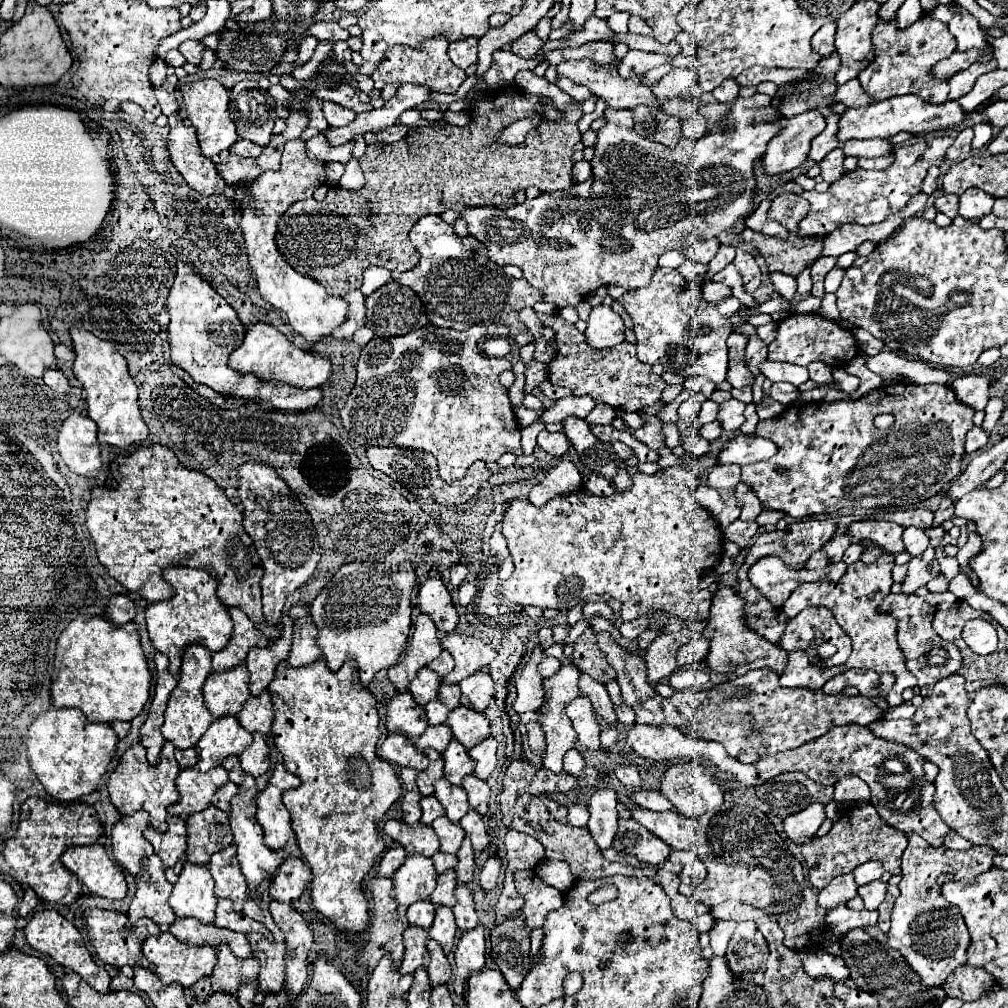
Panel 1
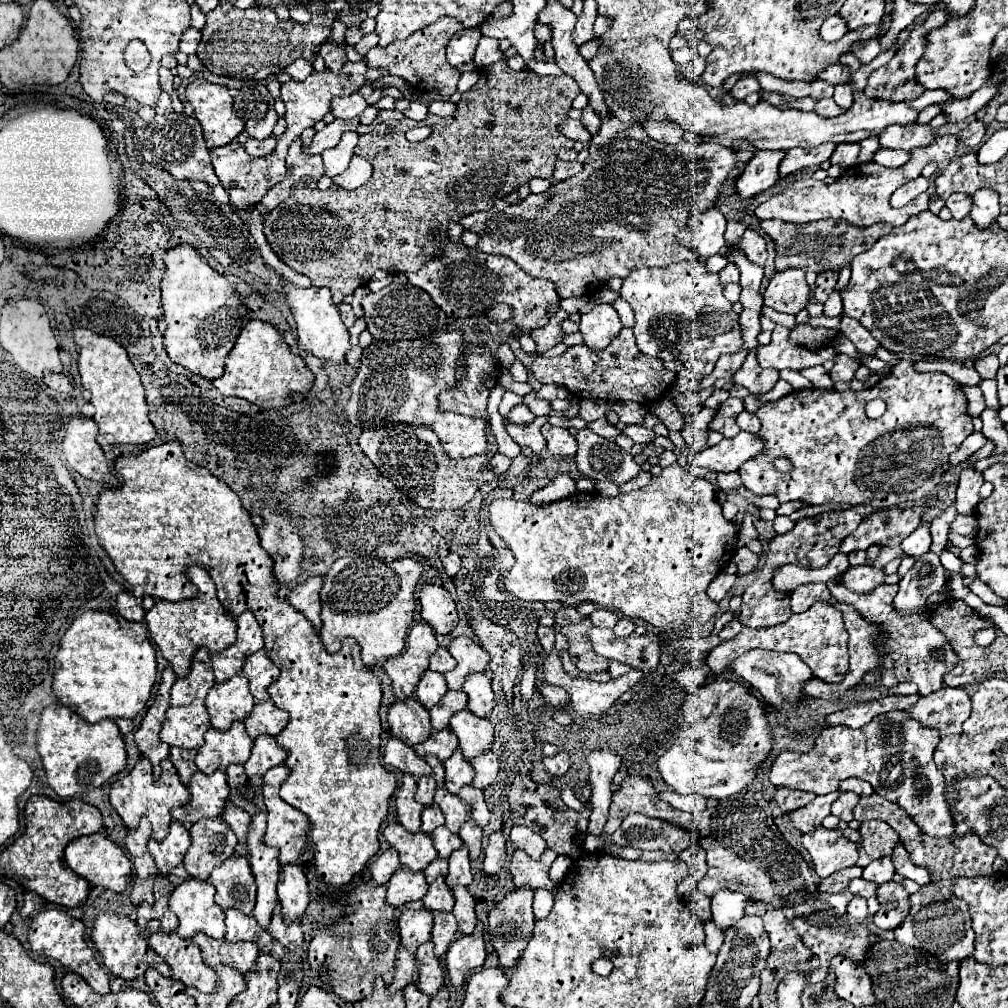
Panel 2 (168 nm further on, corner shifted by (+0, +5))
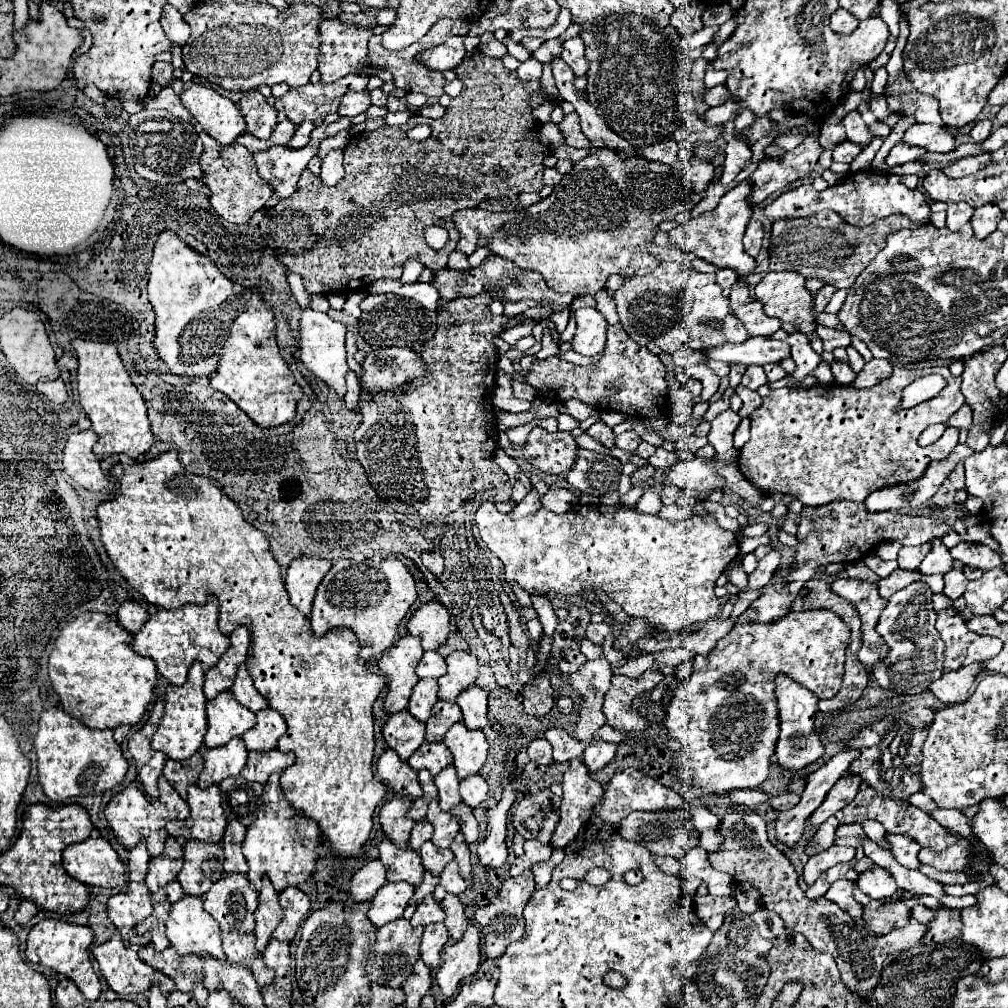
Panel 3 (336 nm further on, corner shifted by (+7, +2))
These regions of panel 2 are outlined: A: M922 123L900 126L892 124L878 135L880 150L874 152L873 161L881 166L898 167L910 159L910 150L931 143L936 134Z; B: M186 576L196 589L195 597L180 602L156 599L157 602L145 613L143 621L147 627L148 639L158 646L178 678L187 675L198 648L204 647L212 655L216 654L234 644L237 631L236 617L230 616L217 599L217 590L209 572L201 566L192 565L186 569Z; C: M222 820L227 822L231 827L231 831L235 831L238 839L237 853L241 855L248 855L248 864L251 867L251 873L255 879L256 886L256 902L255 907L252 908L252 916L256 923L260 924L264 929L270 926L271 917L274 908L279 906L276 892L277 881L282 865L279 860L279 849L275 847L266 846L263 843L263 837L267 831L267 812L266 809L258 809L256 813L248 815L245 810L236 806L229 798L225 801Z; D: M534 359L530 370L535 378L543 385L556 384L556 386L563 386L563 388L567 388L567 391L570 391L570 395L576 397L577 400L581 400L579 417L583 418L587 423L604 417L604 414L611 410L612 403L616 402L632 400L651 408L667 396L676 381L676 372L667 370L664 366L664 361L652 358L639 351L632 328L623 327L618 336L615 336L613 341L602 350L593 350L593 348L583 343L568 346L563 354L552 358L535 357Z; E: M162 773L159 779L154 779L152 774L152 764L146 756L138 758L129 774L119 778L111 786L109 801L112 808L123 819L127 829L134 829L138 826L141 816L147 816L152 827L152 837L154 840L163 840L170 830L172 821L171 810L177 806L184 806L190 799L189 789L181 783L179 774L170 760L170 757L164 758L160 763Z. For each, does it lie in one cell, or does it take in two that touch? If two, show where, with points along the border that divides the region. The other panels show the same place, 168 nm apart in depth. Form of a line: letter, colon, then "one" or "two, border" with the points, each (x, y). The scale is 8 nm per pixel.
A: two, border (880, 148), (889, 147), (909, 151)
B: one
C: two, border (249, 816), (244, 841), (247, 854)
D: two, border (581, 400), (583, 398), (599, 398), (611, 403)
E: one

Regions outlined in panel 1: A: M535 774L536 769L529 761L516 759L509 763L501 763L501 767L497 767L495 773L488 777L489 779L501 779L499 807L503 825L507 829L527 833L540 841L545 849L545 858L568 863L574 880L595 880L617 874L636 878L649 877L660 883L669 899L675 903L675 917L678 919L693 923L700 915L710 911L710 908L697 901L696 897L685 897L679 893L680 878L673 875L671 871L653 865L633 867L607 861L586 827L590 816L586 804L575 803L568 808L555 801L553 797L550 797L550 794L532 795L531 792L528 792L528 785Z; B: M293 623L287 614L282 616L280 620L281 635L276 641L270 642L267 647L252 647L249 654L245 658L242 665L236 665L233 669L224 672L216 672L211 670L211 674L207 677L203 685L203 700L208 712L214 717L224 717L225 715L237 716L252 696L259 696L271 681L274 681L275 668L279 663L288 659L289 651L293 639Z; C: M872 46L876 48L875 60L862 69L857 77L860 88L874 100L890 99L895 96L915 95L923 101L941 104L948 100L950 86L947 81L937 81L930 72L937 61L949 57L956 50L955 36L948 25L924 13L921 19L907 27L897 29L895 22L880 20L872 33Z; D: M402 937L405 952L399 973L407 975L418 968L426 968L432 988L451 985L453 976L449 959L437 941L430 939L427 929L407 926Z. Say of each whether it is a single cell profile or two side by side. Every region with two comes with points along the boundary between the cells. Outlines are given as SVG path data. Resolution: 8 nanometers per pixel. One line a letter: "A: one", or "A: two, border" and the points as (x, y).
A: two, border (568, 808), (567, 819), (574, 825), (585, 827)
B: two, border (244, 664), (249, 675), (248, 690), (252, 695)
C: one
D: two, border (429, 937), (425, 945), (429, 956), (426, 967)

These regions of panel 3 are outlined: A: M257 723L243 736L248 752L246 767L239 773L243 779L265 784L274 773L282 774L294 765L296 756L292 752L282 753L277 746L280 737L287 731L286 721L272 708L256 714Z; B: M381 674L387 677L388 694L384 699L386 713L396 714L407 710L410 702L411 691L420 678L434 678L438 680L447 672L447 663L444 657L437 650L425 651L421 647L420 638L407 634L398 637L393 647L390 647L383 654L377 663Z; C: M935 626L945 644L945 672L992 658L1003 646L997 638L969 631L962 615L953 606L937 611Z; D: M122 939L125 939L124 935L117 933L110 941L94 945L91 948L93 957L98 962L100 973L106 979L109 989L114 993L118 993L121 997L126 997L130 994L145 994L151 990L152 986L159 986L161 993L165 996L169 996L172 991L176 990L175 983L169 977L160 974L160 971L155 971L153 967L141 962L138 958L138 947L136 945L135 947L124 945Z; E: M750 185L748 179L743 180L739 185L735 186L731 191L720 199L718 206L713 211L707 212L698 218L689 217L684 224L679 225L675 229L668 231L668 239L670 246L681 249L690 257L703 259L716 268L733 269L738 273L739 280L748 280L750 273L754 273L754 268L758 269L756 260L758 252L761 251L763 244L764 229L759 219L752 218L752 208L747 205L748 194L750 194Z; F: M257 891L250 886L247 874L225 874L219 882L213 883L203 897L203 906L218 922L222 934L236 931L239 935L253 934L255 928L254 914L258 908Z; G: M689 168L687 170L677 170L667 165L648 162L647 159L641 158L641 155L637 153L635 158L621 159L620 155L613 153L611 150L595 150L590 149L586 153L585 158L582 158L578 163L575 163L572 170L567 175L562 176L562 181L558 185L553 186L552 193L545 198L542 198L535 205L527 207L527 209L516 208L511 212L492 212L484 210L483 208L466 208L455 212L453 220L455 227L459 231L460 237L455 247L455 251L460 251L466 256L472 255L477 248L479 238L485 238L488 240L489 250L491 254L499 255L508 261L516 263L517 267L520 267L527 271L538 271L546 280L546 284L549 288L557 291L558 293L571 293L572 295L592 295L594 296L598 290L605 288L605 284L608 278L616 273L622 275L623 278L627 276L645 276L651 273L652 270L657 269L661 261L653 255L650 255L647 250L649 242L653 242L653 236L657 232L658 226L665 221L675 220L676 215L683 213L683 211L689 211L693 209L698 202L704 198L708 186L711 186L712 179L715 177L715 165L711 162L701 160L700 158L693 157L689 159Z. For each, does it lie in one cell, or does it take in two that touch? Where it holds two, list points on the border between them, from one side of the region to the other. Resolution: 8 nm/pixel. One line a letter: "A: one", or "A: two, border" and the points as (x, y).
A: two, border (276, 749), (263, 752), (252, 750), (249, 752)
B: two, border (425, 651), (414, 667), (414, 671), (421, 677)
C: one
D: one
E: two, border (751, 217), (745, 227), (742, 245), (754, 257)
F: one
G: one

